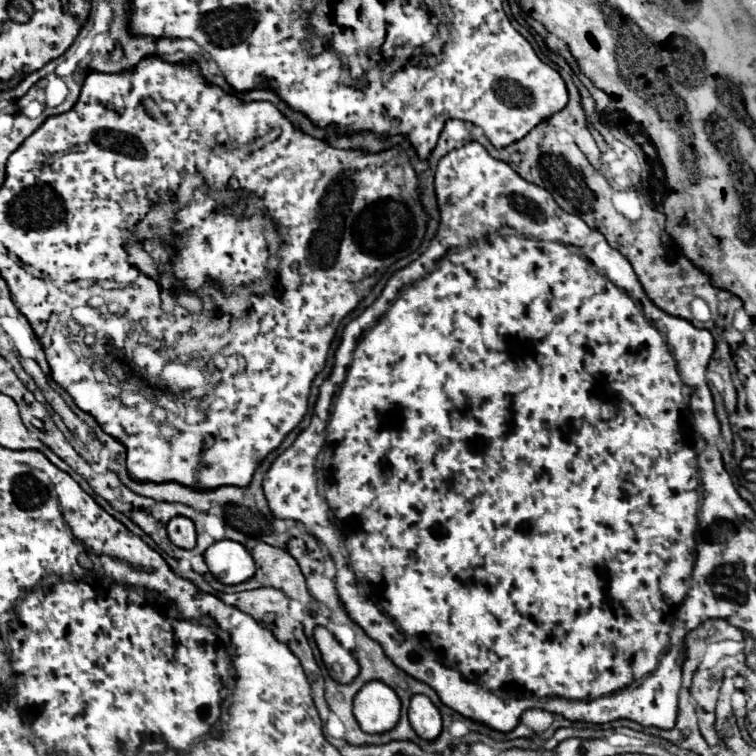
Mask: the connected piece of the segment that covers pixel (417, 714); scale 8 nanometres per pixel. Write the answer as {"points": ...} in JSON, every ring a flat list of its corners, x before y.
{"points":[[414,694,410,698,408,718,416,734,424,740,434,740,442,730,442,718,438,708,424,694]]}

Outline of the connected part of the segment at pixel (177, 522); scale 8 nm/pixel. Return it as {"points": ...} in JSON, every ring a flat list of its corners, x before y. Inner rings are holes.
{"points":[[176,516,166,524,166,528,168,528,168,538,178,548,194,548,196,546,196,530,194,530,194,522,190,518]]}

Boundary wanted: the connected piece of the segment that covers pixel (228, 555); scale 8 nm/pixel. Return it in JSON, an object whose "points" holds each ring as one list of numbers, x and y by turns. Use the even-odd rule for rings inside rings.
{"points":[[232,540,214,542,206,550,204,560,206,560,208,570,216,578,220,578,224,572,224,576,220,578,224,584,240,584,240,582,252,578,256,572,250,552,242,544,232,542]]}

